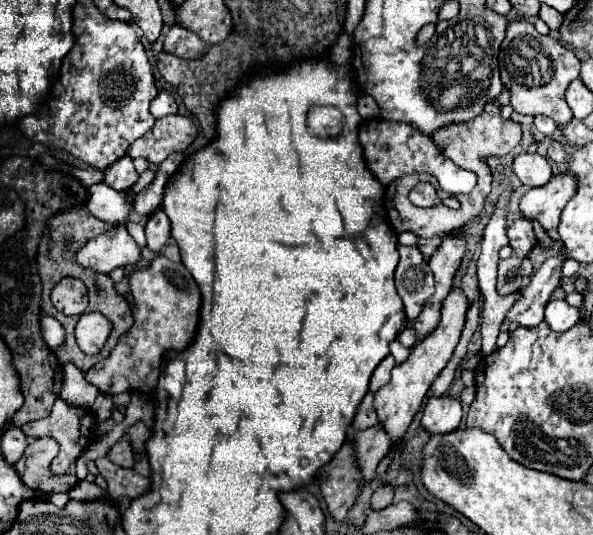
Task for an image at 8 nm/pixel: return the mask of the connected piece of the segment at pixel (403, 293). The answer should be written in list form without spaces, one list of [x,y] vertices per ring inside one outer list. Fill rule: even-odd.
[[[398,246],[398,252],[400,264],[396,268],[396,288],[408,320],[416,320],[424,302],[432,298],[434,276],[416,246]]]

